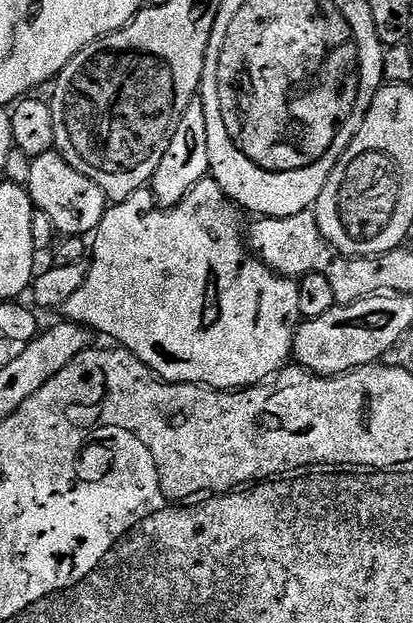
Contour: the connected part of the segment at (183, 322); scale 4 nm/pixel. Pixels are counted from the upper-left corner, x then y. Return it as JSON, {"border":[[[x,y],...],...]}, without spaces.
{"border":[[[211,178],[199,180],[190,194],[186,194],[186,198],[182,198],[182,202],[171,210],[161,208],[147,187],[139,188],[134,194],[130,194],[130,198],[113,203],[104,211],[102,222],[97,226],[90,244],[86,282],[82,282],[79,290],[64,303],[63,319],[73,324],[82,324],[92,329],[93,333],[100,335],[101,332],[102,335],[109,336],[113,345],[134,353],[151,372],[170,384],[199,384],[217,390],[239,390],[271,381],[272,375],[276,371],[277,375],[293,359],[292,343],[296,337],[296,329],[302,323],[298,310],[298,283],[295,279],[280,276],[270,270],[252,255],[246,243],[244,219],[245,213],[225,194],[222,186],[218,186],[218,182]]]}

